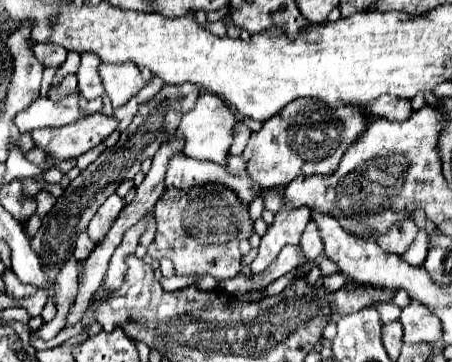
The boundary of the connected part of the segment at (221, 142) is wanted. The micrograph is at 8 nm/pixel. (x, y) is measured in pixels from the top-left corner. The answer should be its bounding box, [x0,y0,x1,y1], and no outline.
[179,93,237,165]

